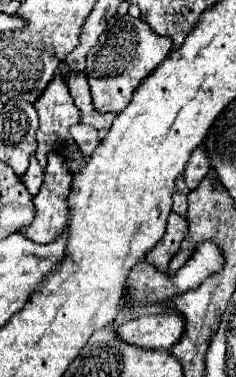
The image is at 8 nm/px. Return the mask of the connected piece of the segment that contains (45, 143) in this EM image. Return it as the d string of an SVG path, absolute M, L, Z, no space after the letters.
M61 74L53 76L53 80L49 82L49 86L43 90L41 98L35 102L35 110L39 112L39 128L37 128L37 144L39 146L37 146L37 152L35 152L39 164L41 166L47 164L47 154L51 150L55 150L55 148L69 148L69 150L65 150L65 152L71 152L71 158L73 158L73 160L69 160L71 162L69 168L73 172L77 172L85 164L85 160L83 160L81 152L77 150L73 138L69 136L69 128L75 126L77 122L81 122L81 110L77 110L77 106L73 102L73 98L71 98L71 94L67 90L67 84L63 82Z

